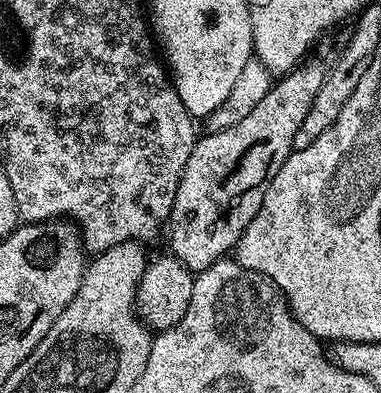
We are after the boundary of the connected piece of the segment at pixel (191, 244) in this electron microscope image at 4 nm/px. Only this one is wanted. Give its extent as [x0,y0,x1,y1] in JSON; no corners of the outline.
[166,29,348,271]

